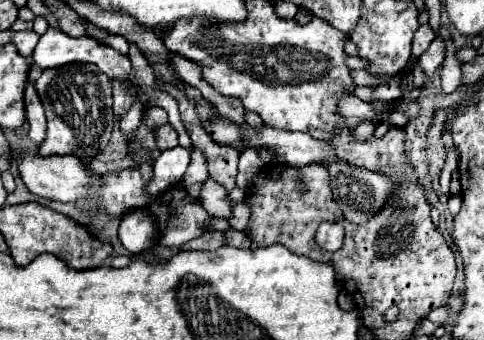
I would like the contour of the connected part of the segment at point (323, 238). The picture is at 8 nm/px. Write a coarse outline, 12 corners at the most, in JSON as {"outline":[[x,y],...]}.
{"outline":[[322,223],[316,243],[324,251],[338,251],[344,243],[344,227]]}

